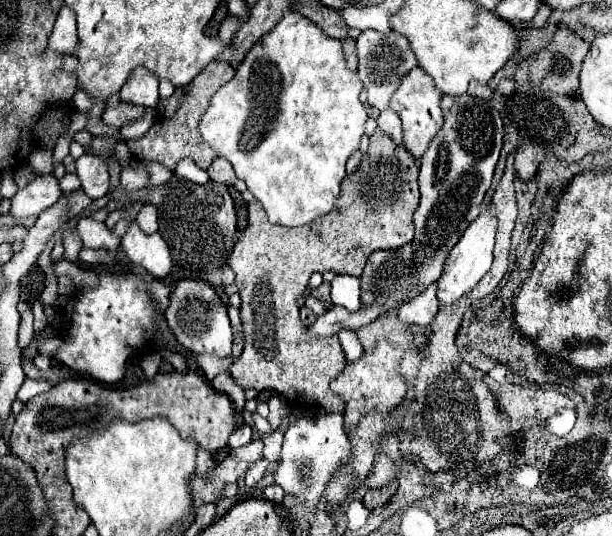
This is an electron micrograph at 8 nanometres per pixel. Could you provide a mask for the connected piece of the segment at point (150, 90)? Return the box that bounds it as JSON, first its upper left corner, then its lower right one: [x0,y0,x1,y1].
[121,67,159,109]

